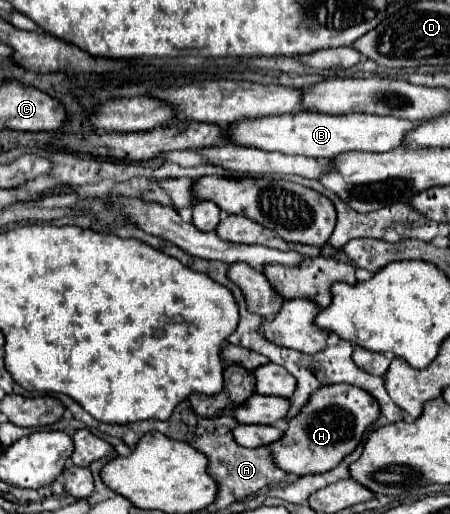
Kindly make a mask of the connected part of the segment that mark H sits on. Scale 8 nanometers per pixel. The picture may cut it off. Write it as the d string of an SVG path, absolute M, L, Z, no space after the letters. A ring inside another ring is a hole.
M345 384L323 386L309 398L305 408L293 420L289 420L285 436L271 444L275 464L297 476L327 472L357 448L363 432L375 420L377 402L373 402L365 390L357 390L355 386Z

